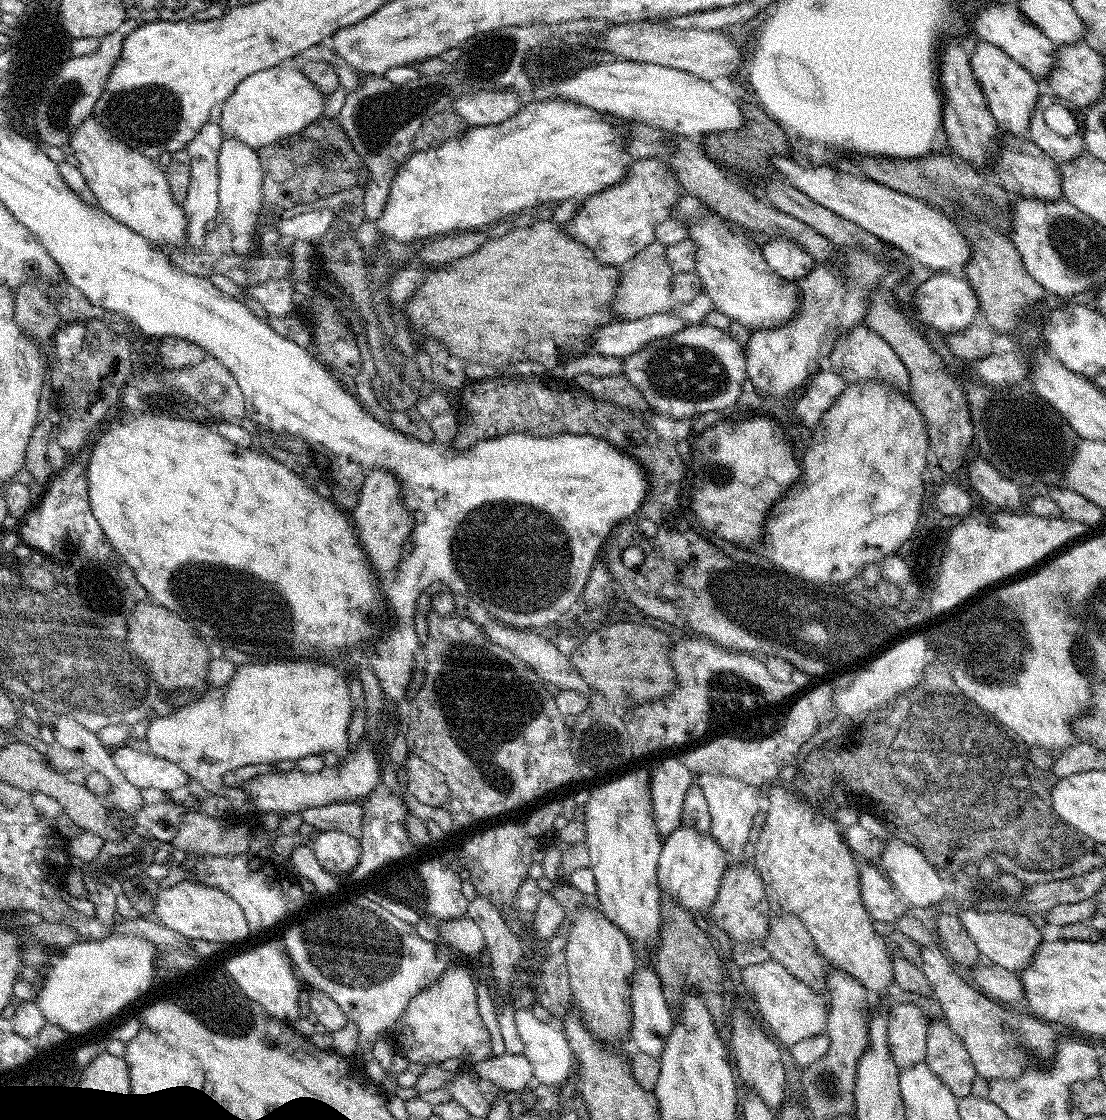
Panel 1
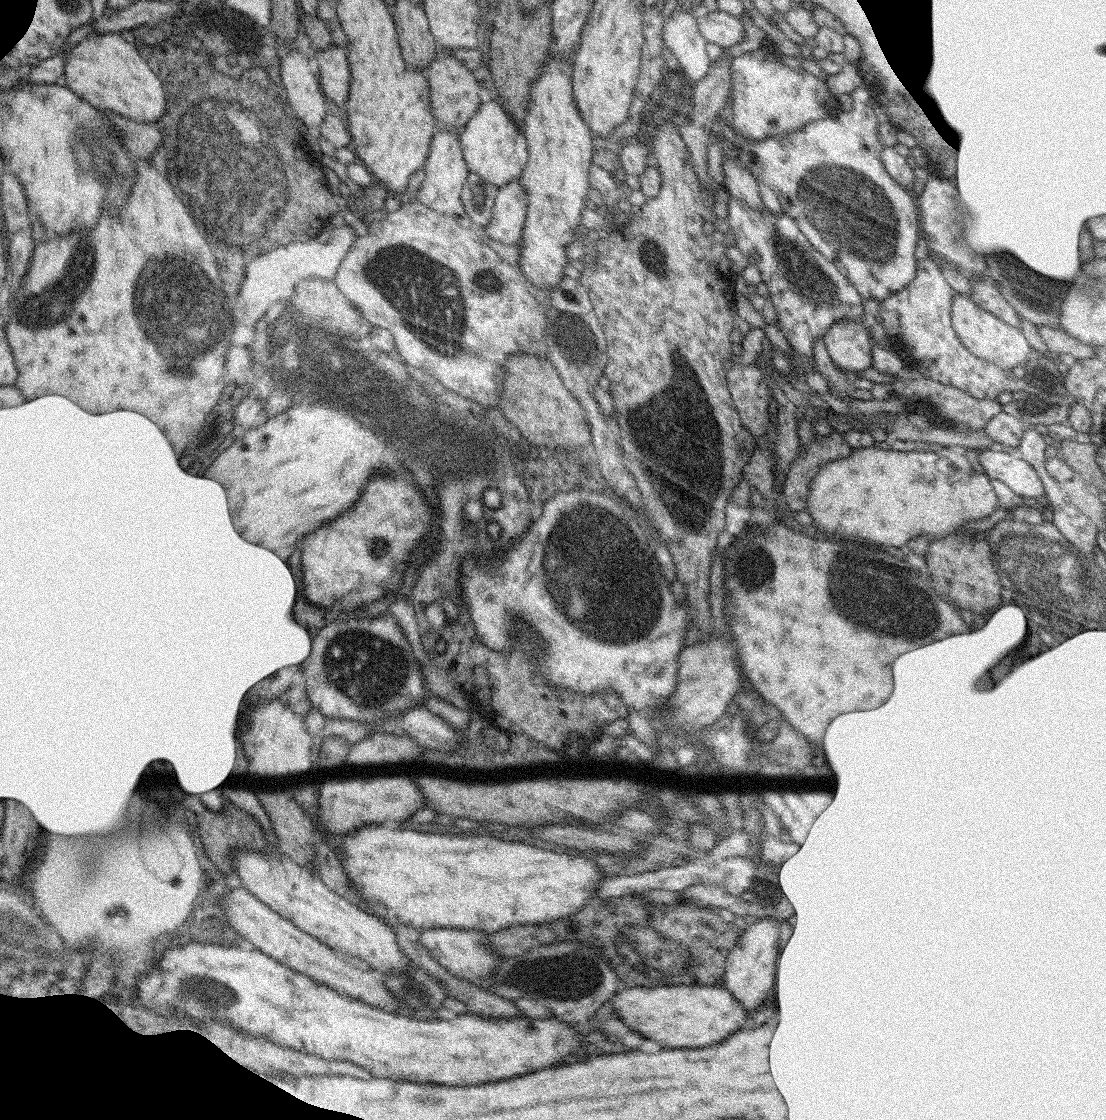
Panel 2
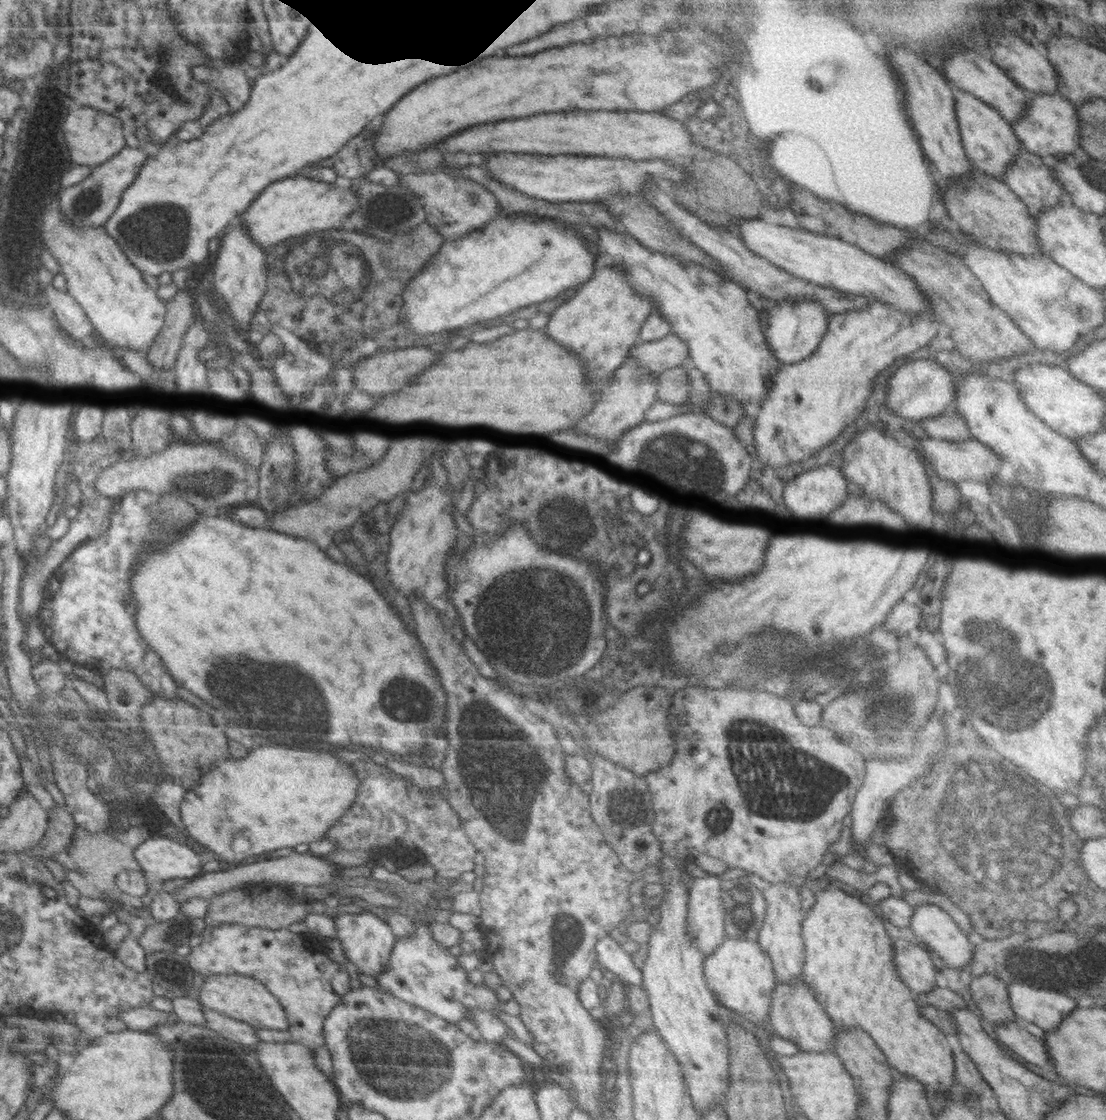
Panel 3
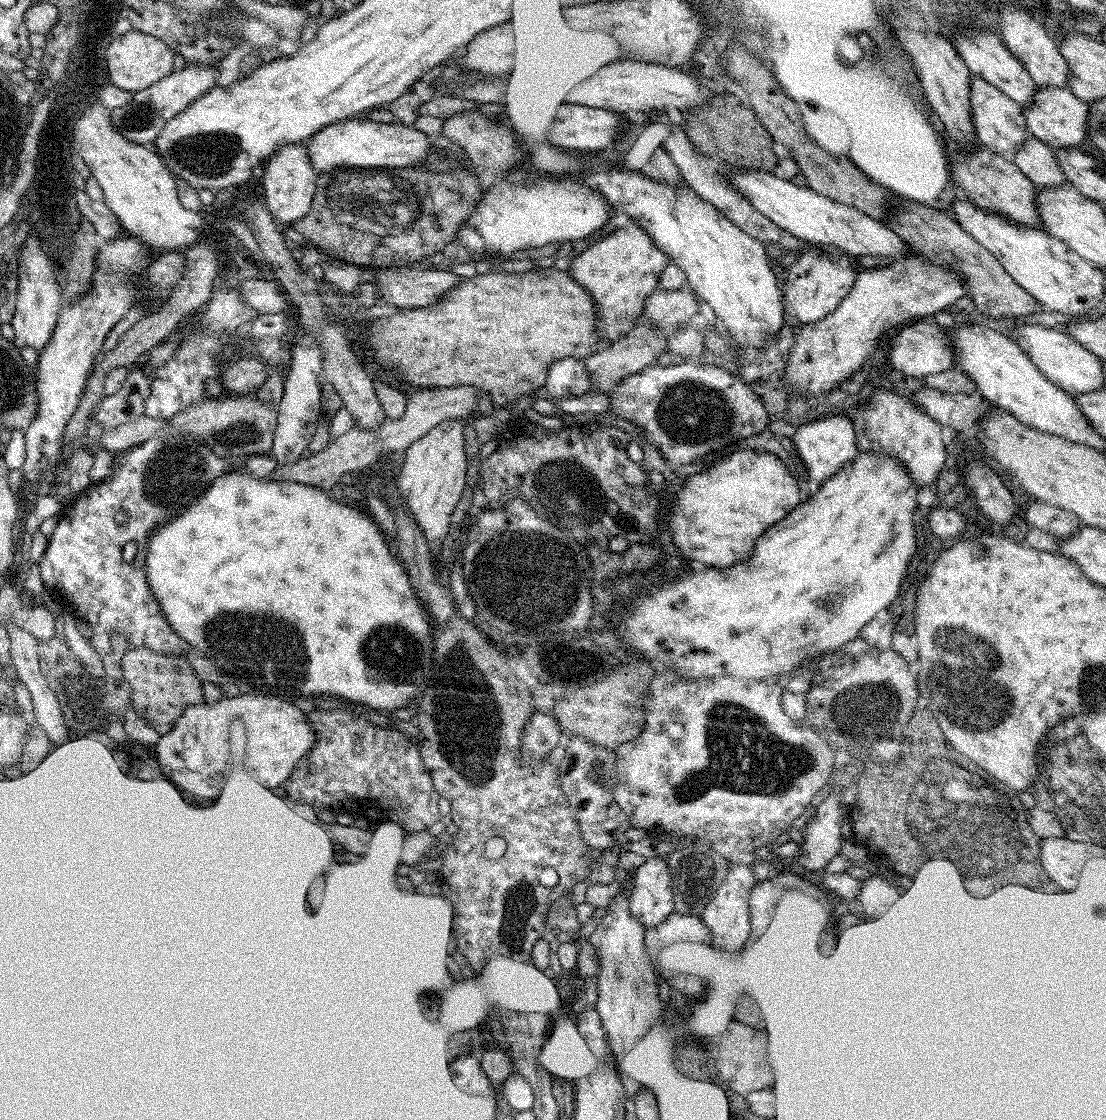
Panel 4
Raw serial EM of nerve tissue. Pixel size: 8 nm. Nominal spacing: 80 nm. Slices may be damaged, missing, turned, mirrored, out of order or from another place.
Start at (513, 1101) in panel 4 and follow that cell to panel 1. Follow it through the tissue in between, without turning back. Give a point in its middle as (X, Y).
(546, 1047)

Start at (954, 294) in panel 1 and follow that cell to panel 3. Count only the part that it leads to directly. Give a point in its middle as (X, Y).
(919, 389)

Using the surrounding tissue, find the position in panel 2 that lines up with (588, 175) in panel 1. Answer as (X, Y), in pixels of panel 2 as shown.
(369, 841)

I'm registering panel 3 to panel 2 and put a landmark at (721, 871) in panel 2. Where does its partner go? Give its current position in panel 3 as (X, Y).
(302, 379)

